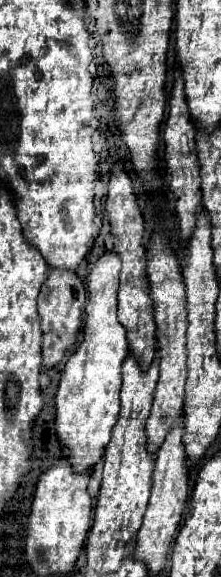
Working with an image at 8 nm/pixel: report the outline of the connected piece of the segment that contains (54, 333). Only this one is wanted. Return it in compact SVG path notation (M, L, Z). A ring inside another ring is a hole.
M50 268L48 278L42 284L40 296L38 296L38 314L42 322L44 342L42 342L42 360L46 368L56 366L66 350L70 350L76 342L76 334L82 326L82 312L86 306L86 286L78 278L74 270L54 270Z

